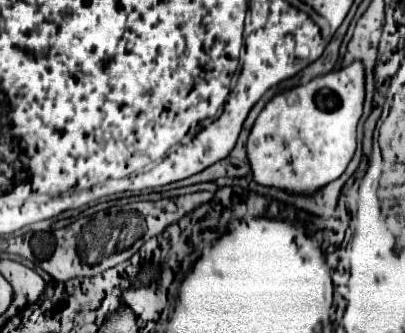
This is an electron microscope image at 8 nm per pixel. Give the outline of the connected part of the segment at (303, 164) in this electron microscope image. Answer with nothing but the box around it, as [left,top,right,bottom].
[247,61,365,195]

